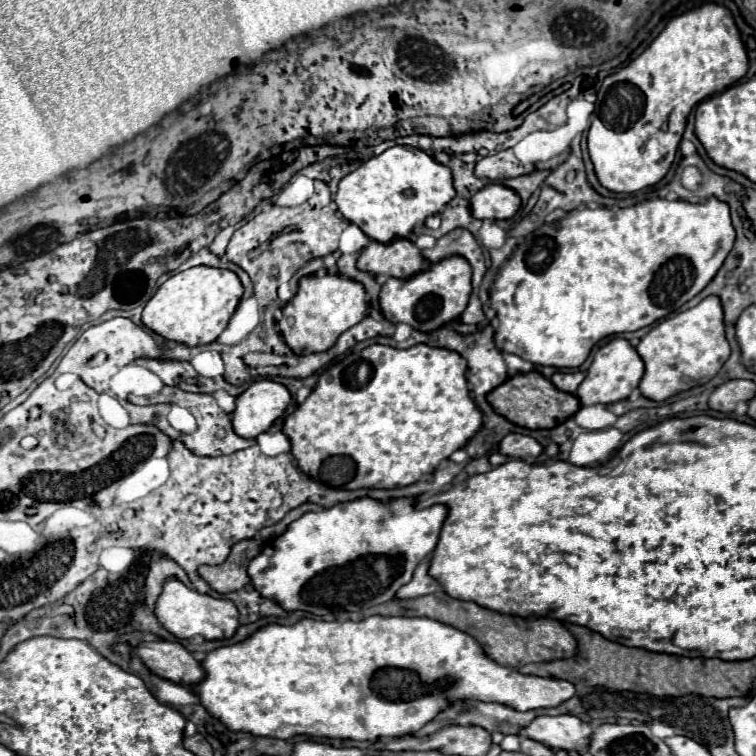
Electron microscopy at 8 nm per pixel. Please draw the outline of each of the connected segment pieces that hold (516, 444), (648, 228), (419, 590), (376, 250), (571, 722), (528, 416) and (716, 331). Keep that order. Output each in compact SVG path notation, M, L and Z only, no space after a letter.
M507 434L501 442L499 442L499 452L503 456L509 458L537 458L543 452L543 446L531 438L531 436L523 436L523 434Z
M717 198L705 200L701 204L689 204L683 200L649 200L637 206L629 206L629 208L621 208L619 212L611 212L609 208L581 208L581 210L573 210L569 212L563 220L555 222L555 224L543 224L539 226L527 246L517 246L515 254L507 260L505 266L501 266L501 272L495 280L495 292L491 292L491 308L495 310L497 318L499 318L499 328L497 328L497 348L501 352L507 354L515 354L531 364L539 364L539 366L553 366L553 368L579 368L591 348L611 336L611 334L623 334L623 332L635 332L641 330L645 326L651 326L653 322L671 316L673 312L677 312L683 304L687 304L691 298L695 298L711 280L713 276L719 272L721 264L725 262L725 258L729 256L731 248L735 242L735 230L731 226L731 216L729 216L729 206Z
M429 558L421 560L421 564L413 572L411 582L407 582L405 586L401 586L397 590L397 596L395 598L409 600L409 598L419 598L419 596L427 596L427 594L437 592L439 590L439 584L427 574L427 568L429 568Z
M397 238L387 244L371 242L361 250L357 268L369 274L385 274L393 278L411 278L423 268L421 250L407 238Z
M539 716L527 728L521 728L521 736L537 740L547 748L559 752L579 752L589 746L593 728L581 722L577 716Z
M525 372L525 374L515 374L505 380L505 384L497 386L493 392L489 392L487 402L493 406L493 410L501 416L505 416L509 422L537 430L537 428L553 428L567 418L571 418L579 410L579 400L573 394L557 390L551 380L543 378L539 372Z
M707 296L695 308L667 318L651 328L639 342L637 352L645 364L645 376L639 390L653 402L663 402L679 392L707 384L729 358L729 342L723 328L723 308L717 296Z

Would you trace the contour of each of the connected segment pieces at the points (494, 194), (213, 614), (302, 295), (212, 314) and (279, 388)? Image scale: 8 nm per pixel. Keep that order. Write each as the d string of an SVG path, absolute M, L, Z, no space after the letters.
M489 184L471 198L471 212L479 220L509 220L517 214L521 198L503 184Z
M171 578L163 586L163 592L161 592L159 600L157 600L155 616L179 640L193 638L193 636L203 636L205 640L221 640L221 638L227 640L241 626L239 610L237 610L237 606L231 600L227 600L227 598L213 598L209 594L203 596L197 590L189 590L185 584L181 584L175 578Z
M325 274L325 276L305 276L299 280L299 292L291 298L291 302L283 308L283 318L279 320L279 330L285 344L299 356L325 352L329 350L337 338L359 324L367 314L367 296L365 288L341 274Z
M195 266L185 272L173 274L147 302L143 310L143 324L165 340L173 340L185 346L205 346L217 340L217 336L229 324L239 300L243 286L235 272L219 270L209 266Z
M273 380L253 382L241 396L237 396L237 406L231 414L235 434L241 438L257 438L283 416L289 402L291 394L283 384Z

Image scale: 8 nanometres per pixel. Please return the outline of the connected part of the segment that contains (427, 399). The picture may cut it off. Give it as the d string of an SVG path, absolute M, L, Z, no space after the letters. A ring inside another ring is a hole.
M371 344L361 352L343 356L343 362L339 358L319 376L309 398L285 418L283 434L291 440L291 454L297 460L297 466L301 466L307 476L333 488L345 488L347 474L355 474L353 460L357 460L353 490L397 488L421 480L421 476L431 474L439 462L463 448L465 442L481 428L481 412L469 396L465 370L465 358L457 352L425 344L417 344L407 350Z

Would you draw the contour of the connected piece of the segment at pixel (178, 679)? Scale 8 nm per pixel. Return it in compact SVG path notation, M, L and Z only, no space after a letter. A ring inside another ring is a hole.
M141 642L135 654L153 674L175 684L193 688L201 682L201 676L205 676L201 662L197 662L179 642Z

